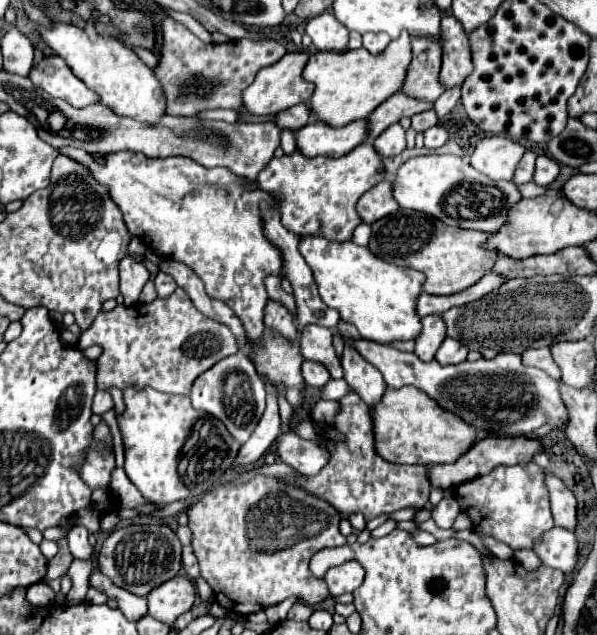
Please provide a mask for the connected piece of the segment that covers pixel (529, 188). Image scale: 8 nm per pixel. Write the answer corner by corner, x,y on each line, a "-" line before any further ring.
530,182
530,184
522,184
518,186
518,192
522,194
522,198
534,198
534,196
540,196
540,194
546,194
546,188

